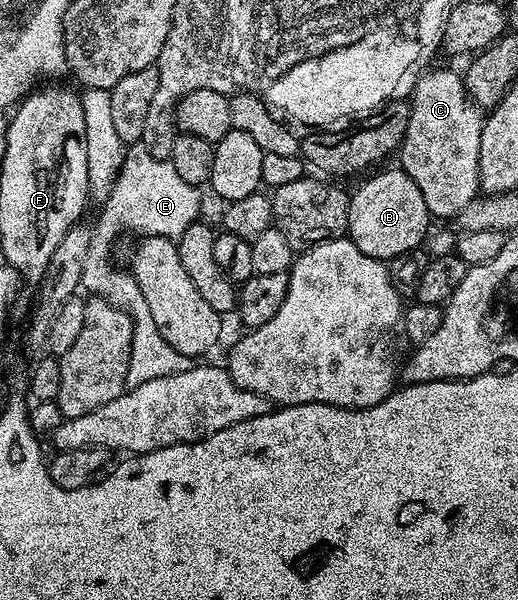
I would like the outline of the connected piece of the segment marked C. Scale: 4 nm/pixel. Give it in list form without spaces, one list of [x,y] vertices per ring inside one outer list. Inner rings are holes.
[[[446,68],[427,70],[418,78],[409,101],[406,133],[396,153],[403,172],[420,186],[431,217],[457,218],[464,206],[479,195],[478,163],[484,116],[466,93],[466,81]]]

